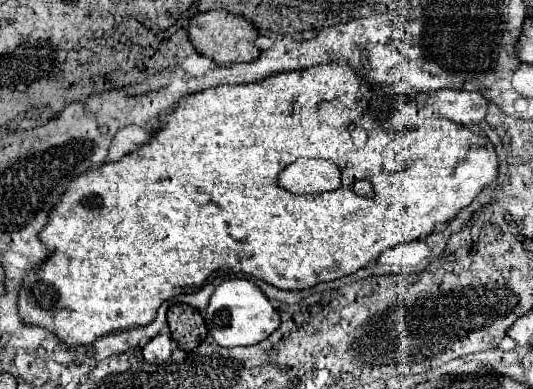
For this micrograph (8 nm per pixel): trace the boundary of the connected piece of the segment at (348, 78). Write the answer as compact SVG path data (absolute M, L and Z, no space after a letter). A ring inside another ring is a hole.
M330 63L330 65L316 65L304 71L290 71L290 73L278 73L272 77L266 77L258 83L250 85L218 85L200 93L192 93L182 97L170 115L166 115L164 125L160 125L152 139L146 145L140 145L136 151L124 155L118 161L104 163L98 169L84 171L76 179L70 181L70 187L66 193L58 199L58 203L50 209L50 217L40 233L40 241L46 245L50 255L38 269L30 269L24 275L22 287L18 289L18 313L22 323L26 325L38 325L42 329L48 329L54 333L60 341L66 341L66 345L90 345L98 337L108 335L116 329L130 329L132 325L148 325L154 321L158 307L192 289L180 289L180 287L202 287L216 271L226 273L244 273L250 277L256 277L268 285L274 285L284 291L300 291L306 287L314 287L324 281L334 281L338 277L346 277L368 263L374 263L378 255L390 247L396 247L406 241L416 241L428 237L438 225L452 221L460 209L470 205L474 197L496 179L498 175L498 159L496 151L490 145L490 141L484 135L476 135L448 119L436 117L428 119L424 125L412 129L412 131L398 131L388 127L382 121L372 121L366 109L376 109L382 105L382 99L388 99L382 91L374 89L370 83L362 79L362 75L354 73L348 65ZM300 157L310 159L326 159L338 165L342 175L342 185L334 191L326 193L314 193L314 195L292 195L276 185L278 173L294 163ZM356 181L370 181L372 185L372 197L358 195L354 191Z

